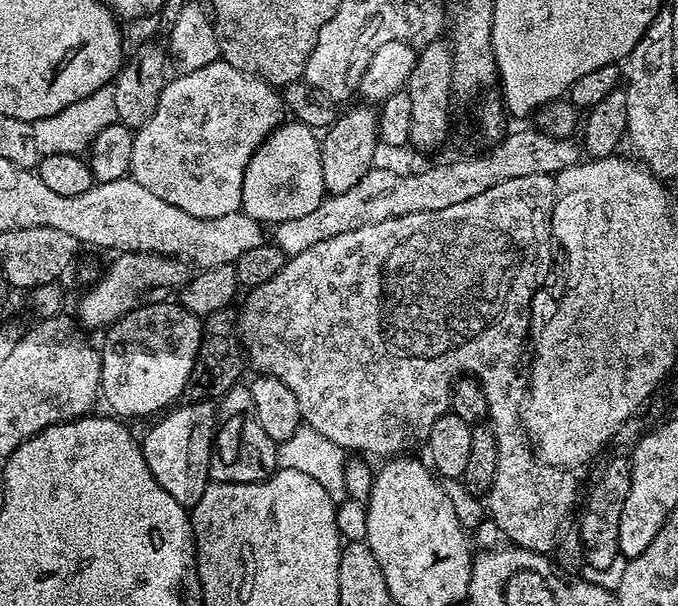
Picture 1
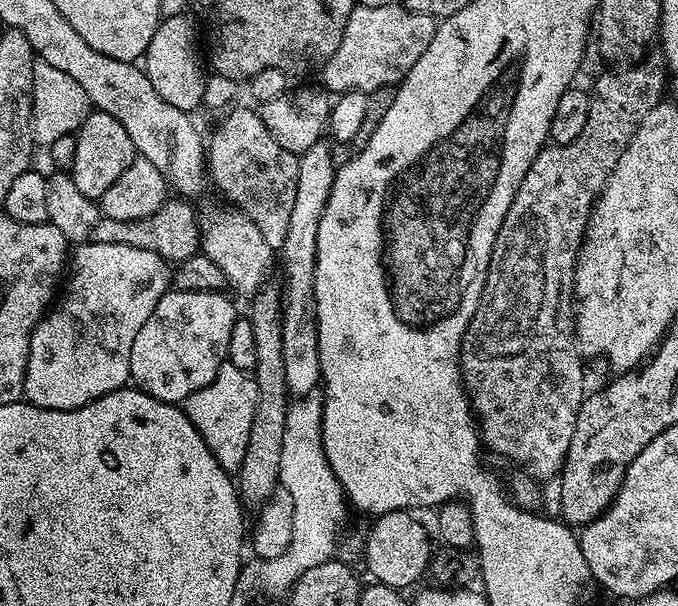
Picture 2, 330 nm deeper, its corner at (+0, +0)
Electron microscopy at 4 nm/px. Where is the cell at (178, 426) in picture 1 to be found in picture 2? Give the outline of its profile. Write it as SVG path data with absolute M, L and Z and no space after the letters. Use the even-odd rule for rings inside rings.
M224 363L218 370L214 382L202 390L187 396L182 401L185 414L194 422L198 434L210 446L214 458L229 474L239 473L246 458L246 446L250 442L250 426L254 422L254 406L258 402L258 386L251 375L244 373L239 364Z

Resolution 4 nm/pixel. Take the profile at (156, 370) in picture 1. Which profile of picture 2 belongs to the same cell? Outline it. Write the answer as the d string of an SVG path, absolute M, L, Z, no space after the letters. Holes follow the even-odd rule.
M169 290L154 306L150 318L142 322L142 330L134 338L134 346L130 346L130 380L141 392L148 392L154 398L165 400L168 404L179 405L190 394L202 390L218 374L218 370L230 356L232 343L230 334L234 330L234 322L238 312L230 301L224 297L223 291L214 292L180 292Z

